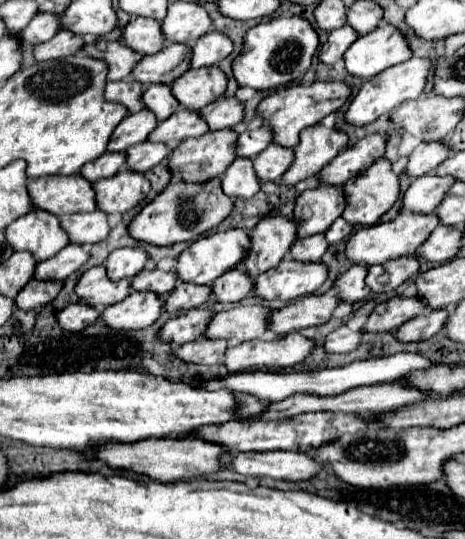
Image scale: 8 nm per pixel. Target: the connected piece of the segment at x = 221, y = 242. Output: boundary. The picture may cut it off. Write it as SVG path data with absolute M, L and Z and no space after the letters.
M225 230L217 232L211 236L203 236L195 242L189 244L179 256L177 256L177 266L175 272L183 282L193 282L193 284L213 284L223 272L235 268L249 252L249 242L251 238L245 234L245 230Z

